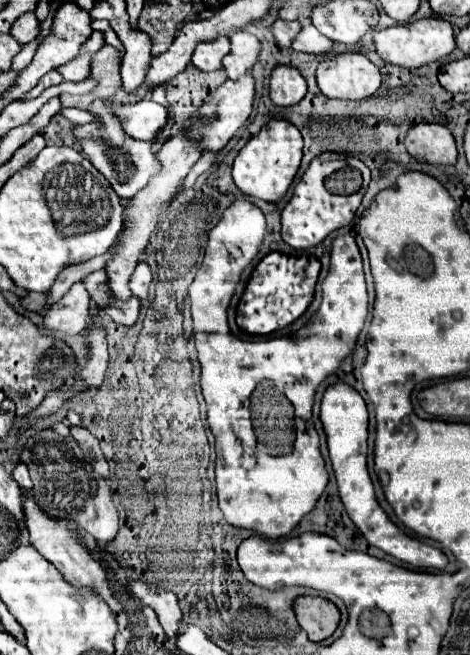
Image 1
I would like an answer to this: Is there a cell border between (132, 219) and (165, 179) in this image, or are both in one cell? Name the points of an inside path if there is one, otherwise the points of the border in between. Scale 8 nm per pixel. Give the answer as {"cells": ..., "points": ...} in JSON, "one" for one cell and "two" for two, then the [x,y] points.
{"cells":"one","points":[[146,200]]}

